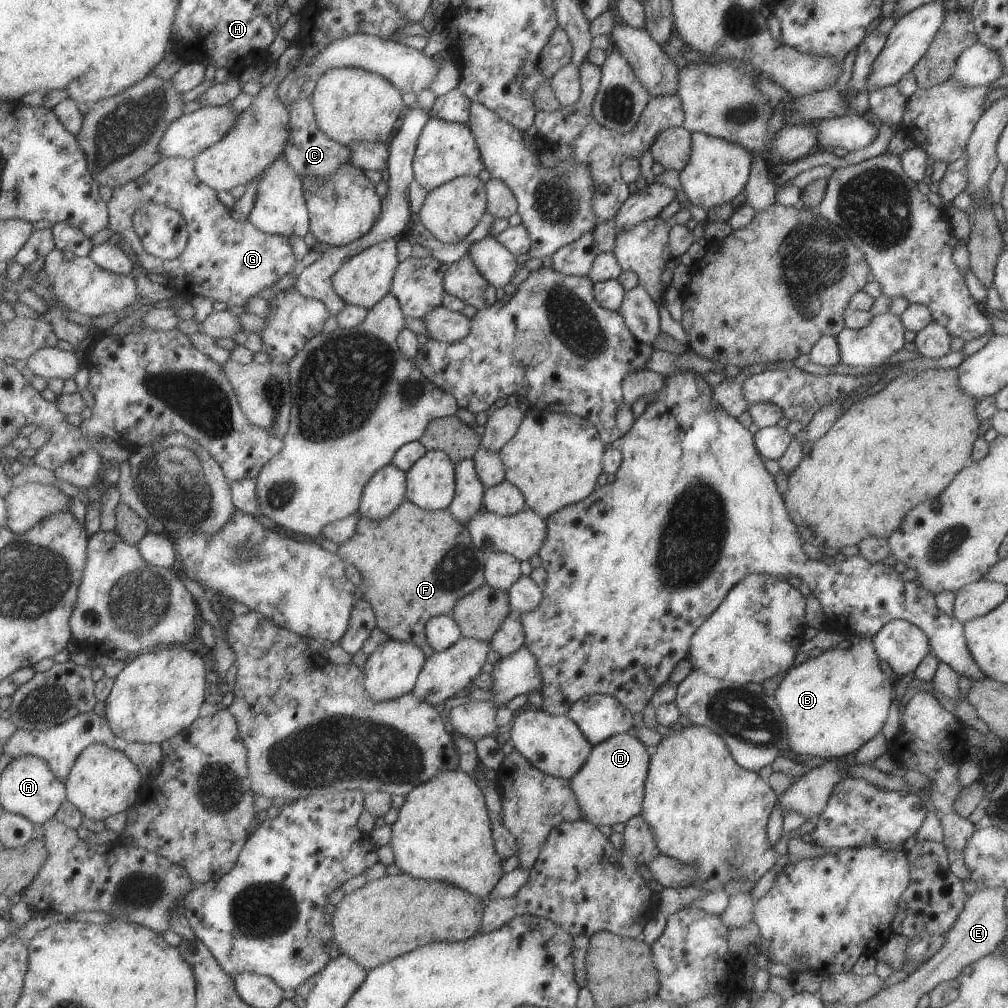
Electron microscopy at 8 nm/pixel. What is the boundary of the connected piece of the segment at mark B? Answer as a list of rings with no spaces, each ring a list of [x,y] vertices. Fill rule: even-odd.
[[[872,639],[846,649],[829,649],[816,657],[789,668],[776,688],[774,697],[786,726],[786,742],[789,751],[817,758],[839,758],[855,753],[860,746],[872,739],[887,718],[887,710],[893,698],[891,682],[879,669],[879,658],[875,654]]]

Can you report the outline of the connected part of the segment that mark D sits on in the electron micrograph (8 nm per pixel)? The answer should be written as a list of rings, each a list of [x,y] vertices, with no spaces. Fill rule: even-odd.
[[[627,733],[610,736],[603,743],[592,745],[589,760],[572,778],[584,818],[592,825],[611,826],[627,822],[632,816],[639,815],[644,802],[644,780],[648,774],[651,756],[636,737]]]

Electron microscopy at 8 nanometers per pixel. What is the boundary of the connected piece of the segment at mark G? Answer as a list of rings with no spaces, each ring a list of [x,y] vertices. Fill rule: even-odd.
[[[165,157],[141,178],[114,190],[113,198],[108,202],[109,227],[123,236],[121,238],[129,240],[147,272],[162,274],[168,281],[187,278],[186,297],[199,295],[211,301],[223,301],[228,306],[245,306],[249,298],[259,294],[263,288],[274,288],[285,274],[295,272],[297,257],[288,236],[265,232],[249,220],[239,222],[232,215],[234,207],[223,204],[215,191],[197,176],[196,159]],[[151,201],[178,210],[188,222],[190,239],[187,248],[175,260],[153,260],[153,255],[149,256],[137,238],[133,216]]]

